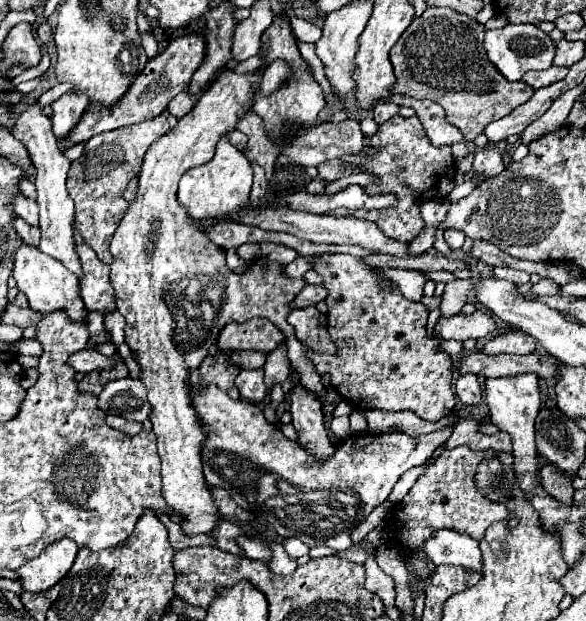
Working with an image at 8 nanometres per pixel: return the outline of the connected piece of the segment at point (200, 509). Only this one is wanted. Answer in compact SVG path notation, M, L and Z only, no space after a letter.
M284 59L268 63L264 71L236 73L224 69L194 109L184 115L174 129L152 143L144 155L136 199L128 203L110 245L114 255L110 263L110 281L118 299L118 311L126 317L126 343L138 353L138 363L142 367L140 381L148 387L148 401L152 403L150 421L162 459L162 497L168 507L182 517L180 527L186 535L210 533L222 519L202 473L202 445L206 435L198 425L188 385L190 373L208 357L218 331L230 321L242 323L252 317L272 321L286 335L288 359L292 367L298 367L302 383L320 397L328 393L320 375L302 355L294 327L286 321L292 311L290 303L306 281L286 279L280 271L280 263L268 263L264 269L264 261L260 259L248 267L248 275L232 273L224 261L224 249L212 243L176 201L178 179L184 171L208 163L220 137L234 131L238 121L250 111L254 95L276 93L288 83L292 73L294 71Z

